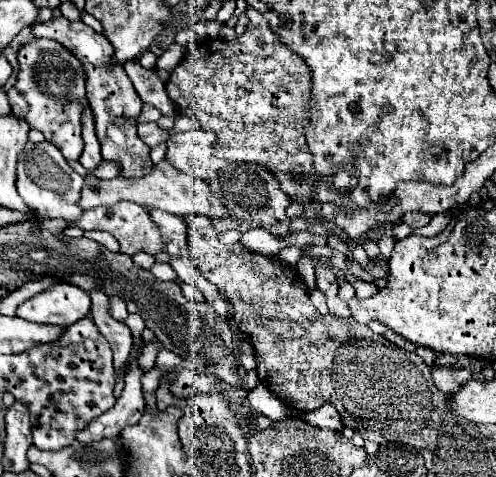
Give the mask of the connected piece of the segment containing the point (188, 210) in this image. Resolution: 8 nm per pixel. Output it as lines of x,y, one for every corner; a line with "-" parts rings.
163,159
161,163
155,165
155,171
151,171
151,175
145,175
143,179
123,179
121,175
115,179
103,179
99,183
99,191
91,191
91,187
83,185
81,191
81,199
79,199
79,207
83,209
93,209
99,205
115,205
119,201
133,201
139,203
143,207
157,207
161,211
167,213
175,213
175,215
205,215
205,217
221,217
225,213
223,205
219,199
215,199
207,187
205,181
195,179
193,175
185,175
181,171
177,171
175,167
171,167
167,163
167,159

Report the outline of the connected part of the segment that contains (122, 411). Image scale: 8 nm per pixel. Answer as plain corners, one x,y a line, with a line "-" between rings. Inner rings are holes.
133,359
131,369
125,377
125,389
121,397
117,399
115,407
91,419
91,423
87,423
85,429
77,431
77,439
81,443
93,443
105,437
117,439
127,425
133,425
137,423
137,419
141,419
145,409
145,399
141,391
141,375
143,371
137,367
137,359

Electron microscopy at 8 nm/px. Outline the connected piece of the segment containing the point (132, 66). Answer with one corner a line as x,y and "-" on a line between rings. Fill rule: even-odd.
129,61
129,63
125,63
125,73
133,81
139,97
145,103
157,107
163,115
169,115
169,117
179,115
177,107
171,103
171,99
169,99
169,95
165,91
165,83
157,77
155,71
147,71
137,61

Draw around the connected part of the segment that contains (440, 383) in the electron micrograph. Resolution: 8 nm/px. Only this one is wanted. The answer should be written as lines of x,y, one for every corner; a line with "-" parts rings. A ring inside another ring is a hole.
433,367
431,377
435,381
435,387
439,387
439,391
443,391
443,393
455,393
455,391
459,391
459,387
465,381
473,379
471,371
455,369
455,367
451,367
451,369
449,367

